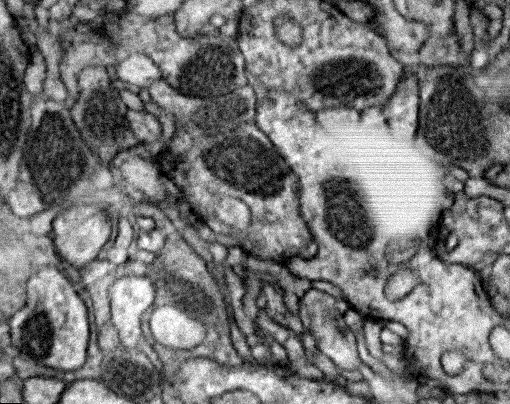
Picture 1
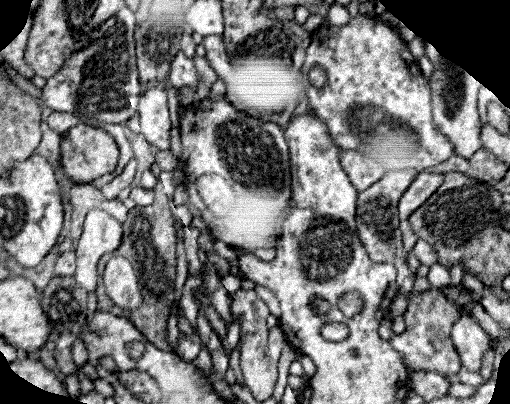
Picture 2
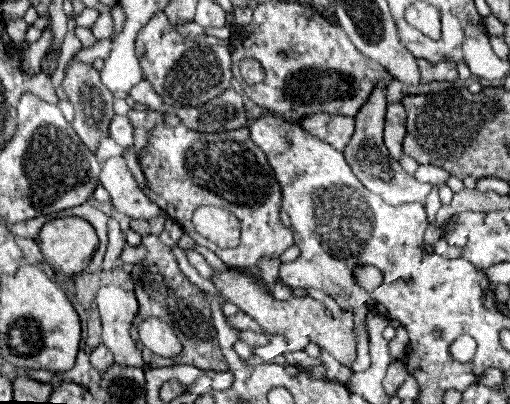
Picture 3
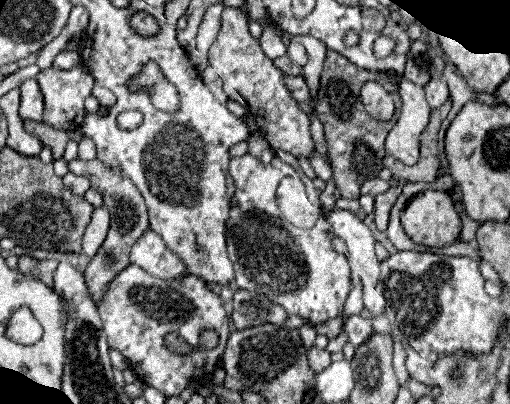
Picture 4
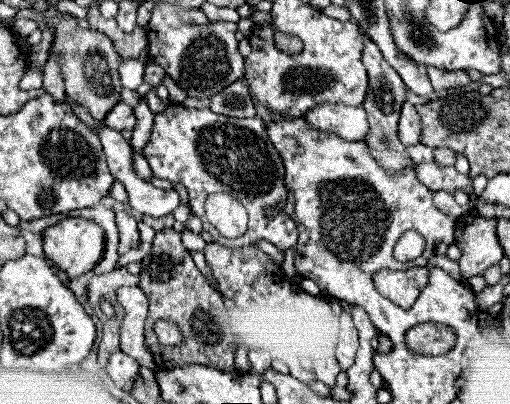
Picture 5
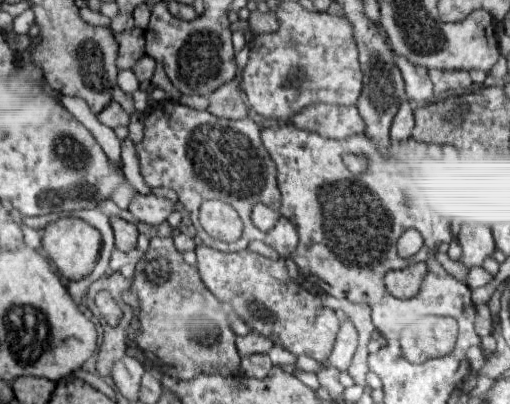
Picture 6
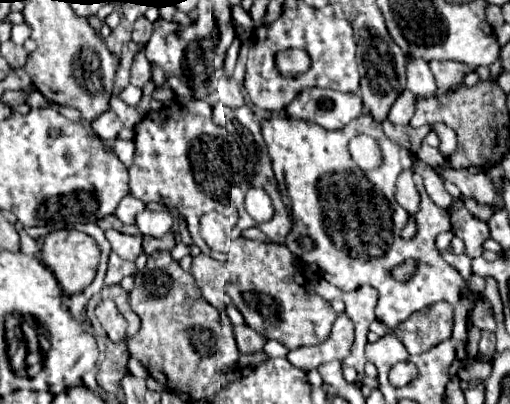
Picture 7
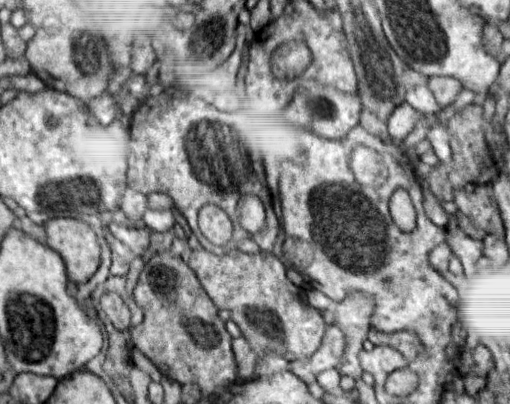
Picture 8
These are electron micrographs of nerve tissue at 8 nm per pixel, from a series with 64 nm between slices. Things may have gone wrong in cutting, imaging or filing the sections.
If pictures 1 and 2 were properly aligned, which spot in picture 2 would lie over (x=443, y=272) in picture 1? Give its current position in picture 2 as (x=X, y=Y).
(x=377, y=349)

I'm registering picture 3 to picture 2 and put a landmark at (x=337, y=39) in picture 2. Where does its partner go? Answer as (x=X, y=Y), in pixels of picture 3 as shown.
(x=250, y=32)

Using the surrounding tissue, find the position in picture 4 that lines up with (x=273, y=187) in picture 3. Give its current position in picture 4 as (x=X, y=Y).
(x=229, y=219)

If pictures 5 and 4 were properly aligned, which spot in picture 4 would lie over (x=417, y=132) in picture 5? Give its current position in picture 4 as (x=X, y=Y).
(x=92, y=222)

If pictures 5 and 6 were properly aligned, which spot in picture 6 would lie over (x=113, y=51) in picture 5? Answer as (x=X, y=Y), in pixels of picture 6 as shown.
(x=109, y=51)

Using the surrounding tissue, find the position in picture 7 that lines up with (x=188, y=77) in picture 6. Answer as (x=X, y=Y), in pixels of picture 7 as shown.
(x=188, y=88)

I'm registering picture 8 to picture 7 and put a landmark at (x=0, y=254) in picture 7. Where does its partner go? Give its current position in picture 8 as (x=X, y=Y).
(x=4, y=239)

